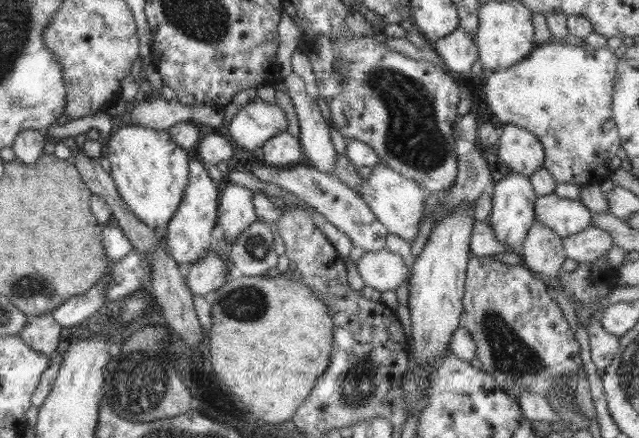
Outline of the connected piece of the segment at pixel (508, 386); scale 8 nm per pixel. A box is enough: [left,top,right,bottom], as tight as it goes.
[460,256,584,402]

